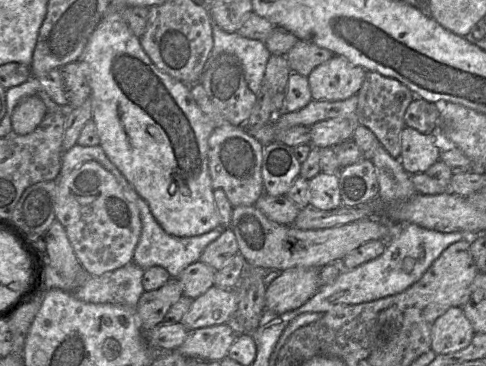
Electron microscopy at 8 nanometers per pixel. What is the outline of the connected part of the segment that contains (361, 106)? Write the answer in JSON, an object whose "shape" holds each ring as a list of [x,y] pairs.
{"shape":[[[373,71],[366,72],[357,96],[356,125],[361,124],[368,128],[392,157],[400,159],[400,132],[405,127],[404,114],[416,96],[398,80]]]}

